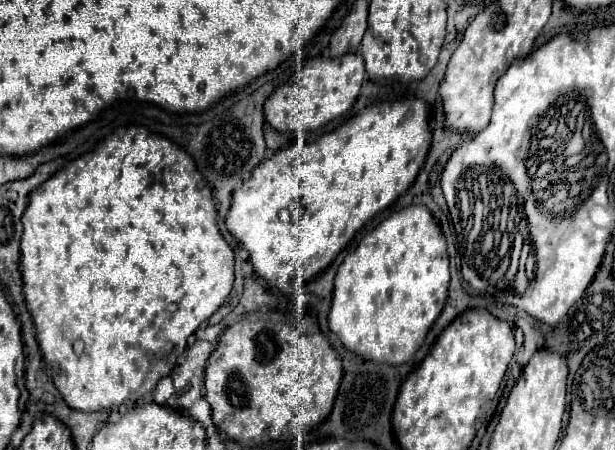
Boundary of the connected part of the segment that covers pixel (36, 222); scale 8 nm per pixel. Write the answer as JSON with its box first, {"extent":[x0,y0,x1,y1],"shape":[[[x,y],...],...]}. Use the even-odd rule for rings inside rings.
{"extent":[21,129,233,413],"shape":[[[119,129],[115,130],[91,153],[79,157],[77,161],[69,163],[63,171],[55,173],[31,193],[29,205],[23,213],[23,227],[25,231],[21,237],[21,275],[25,303],[35,323],[37,343],[43,361],[47,361],[47,367],[53,371],[49,379],[55,383],[55,387],[71,409],[79,409],[85,413],[109,411],[113,407],[123,405],[125,401],[137,401],[143,395],[153,393],[157,381],[167,377],[177,365],[177,359],[185,353],[187,337],[193,335],[203,323],[207,323],[207,319],[223,305],[233,287],[233,251],[217,229],[217,209],[211,189],[207,187],[205,179],[197,173],[191,155],[187,155],[181,147],[173,145],[169,139],[157,137],[153,133],[137,129],[127,129],[121,133]],[[171,303],[177,303],[177,309],[173,313],[167,313],[167,305]],[[77,339],[85,341],[85,353],[81,357],[73,353],[73,343]]]}

